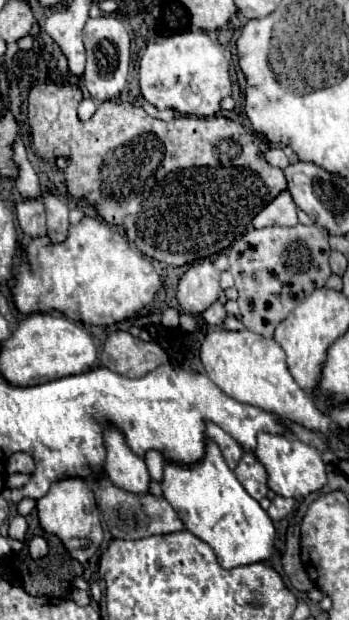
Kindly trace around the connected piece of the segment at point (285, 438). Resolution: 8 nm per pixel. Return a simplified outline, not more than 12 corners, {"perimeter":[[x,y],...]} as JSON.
{"perimeter":[[259,433],[255,457],[281,497],[307,497],[325,465],[291,433]]}

